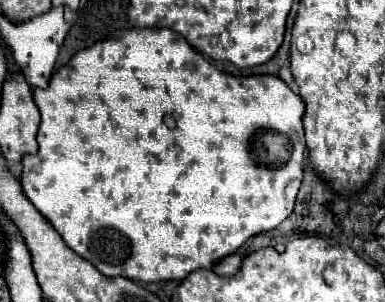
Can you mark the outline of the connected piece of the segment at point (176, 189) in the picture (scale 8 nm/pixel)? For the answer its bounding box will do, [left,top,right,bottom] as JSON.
[22,27,306,283]

